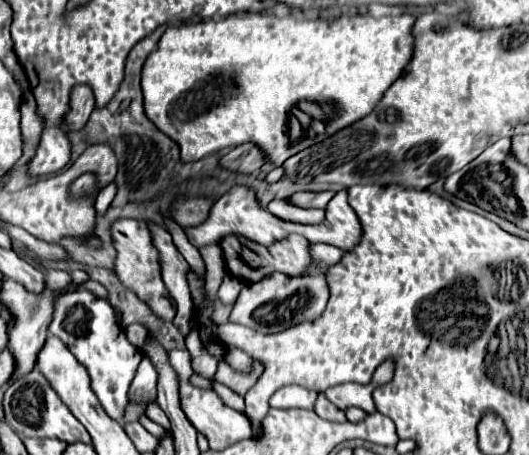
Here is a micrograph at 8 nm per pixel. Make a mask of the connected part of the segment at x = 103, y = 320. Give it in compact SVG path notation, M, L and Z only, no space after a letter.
M77 290L71 294L61 294L55 300L55 316L49 328L51 334L63 338L71 344L71 354L87 368L91 378L91 388L101 402L103 410L117 422L123 422L125 406L129 404L129 384L135 376L143 354L129 344L127 336L115 320L115 310L107 300L97 298L89 290Z

